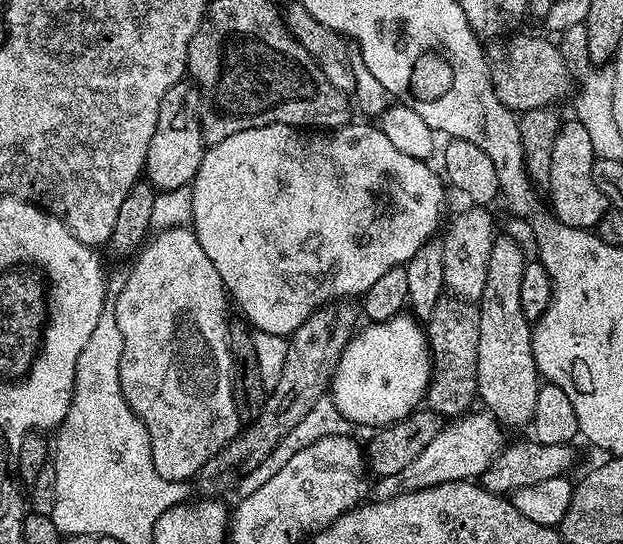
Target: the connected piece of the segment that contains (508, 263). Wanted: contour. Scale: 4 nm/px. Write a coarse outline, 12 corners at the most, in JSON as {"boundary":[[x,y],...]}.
{"boundary":[[498,235],[479,301],[477,395],[533,419],[542,381],[519,302],[527,255]]}

